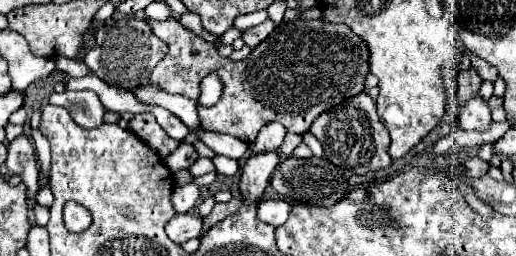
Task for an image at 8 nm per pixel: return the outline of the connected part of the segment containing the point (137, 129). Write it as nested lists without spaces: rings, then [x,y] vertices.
[[[150,112],[134,114],[134,118],[128,122],[128,130],[132,130],[162,160],[166,160],[180,146],[178,140],[168,138],[168,134],[164,134],[164,130],[160,130],[160,124],[156,122],[156,118],[152,118]]]

